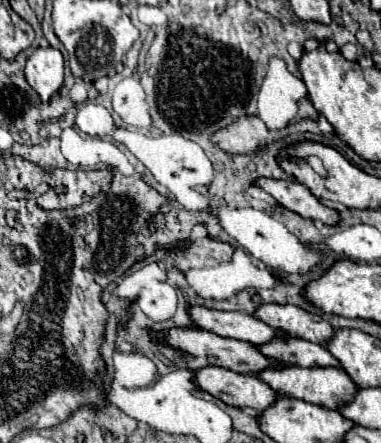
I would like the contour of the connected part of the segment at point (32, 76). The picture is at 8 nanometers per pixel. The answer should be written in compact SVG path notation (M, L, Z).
M37 48L25 66L25 78L29 86L39 94L41 102L47 102L63 86L63 56L55 48Z

